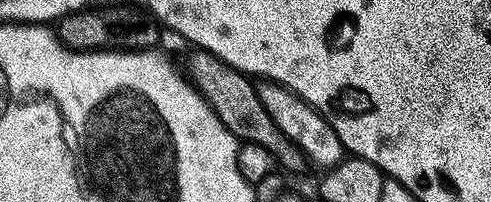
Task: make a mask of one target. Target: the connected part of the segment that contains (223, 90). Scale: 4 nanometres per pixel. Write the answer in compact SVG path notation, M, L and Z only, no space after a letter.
M197 48L190 51L192 52L186 58L186 66L184 65L187 79L215 110L216 117L224 128L234 133L239 141L265 147L275 157L277 165L283 171L300 172L306 168L306 157L282 134L277 124L270 118L269 111L262 105L255 83L238 71L235 65L225 63L213 52Z

